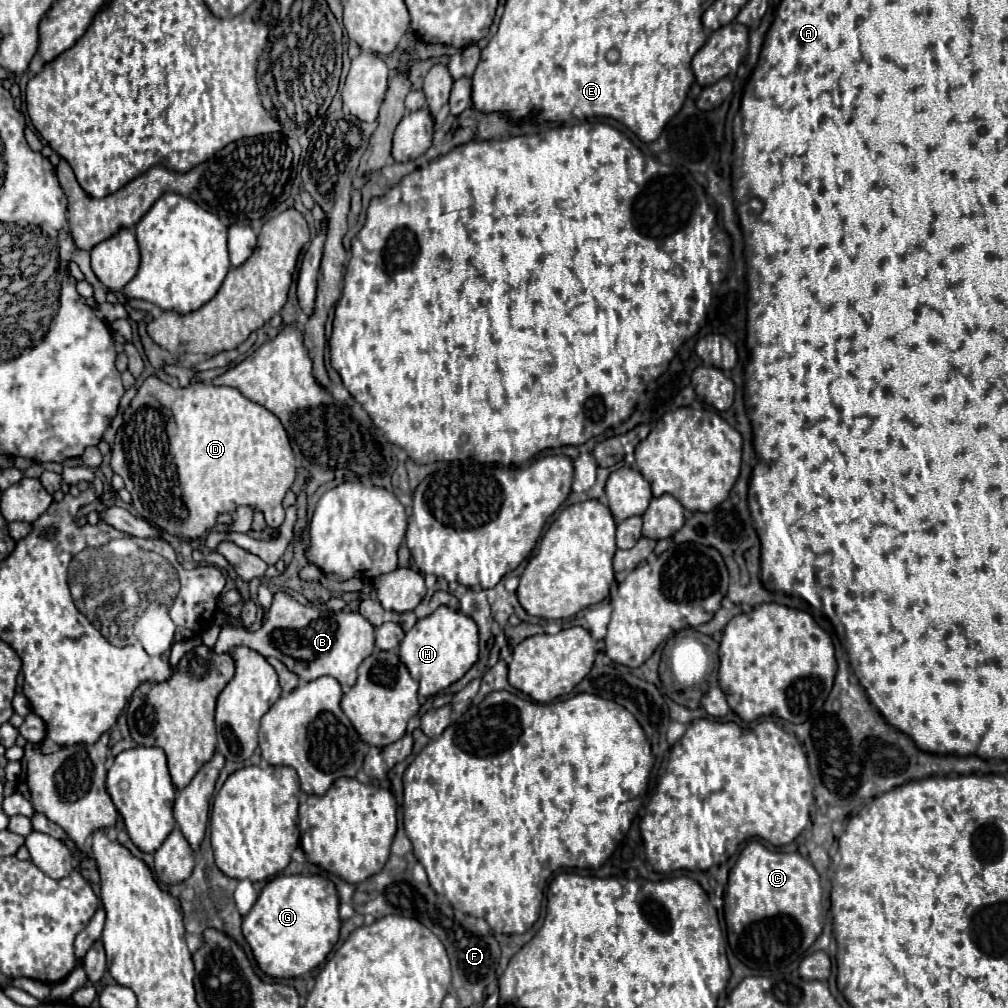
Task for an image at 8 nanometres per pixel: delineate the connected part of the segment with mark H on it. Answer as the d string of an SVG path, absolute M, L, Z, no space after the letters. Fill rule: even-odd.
M439 607L429 617L419 619L415 627L409 633L405 633L399 645L399 659L409 669L411 677L419 681L419 693L423 697L433 697L439 691L447 689L451 683L459 681L477 661L477 655L479 635L475 621L447 607Z

